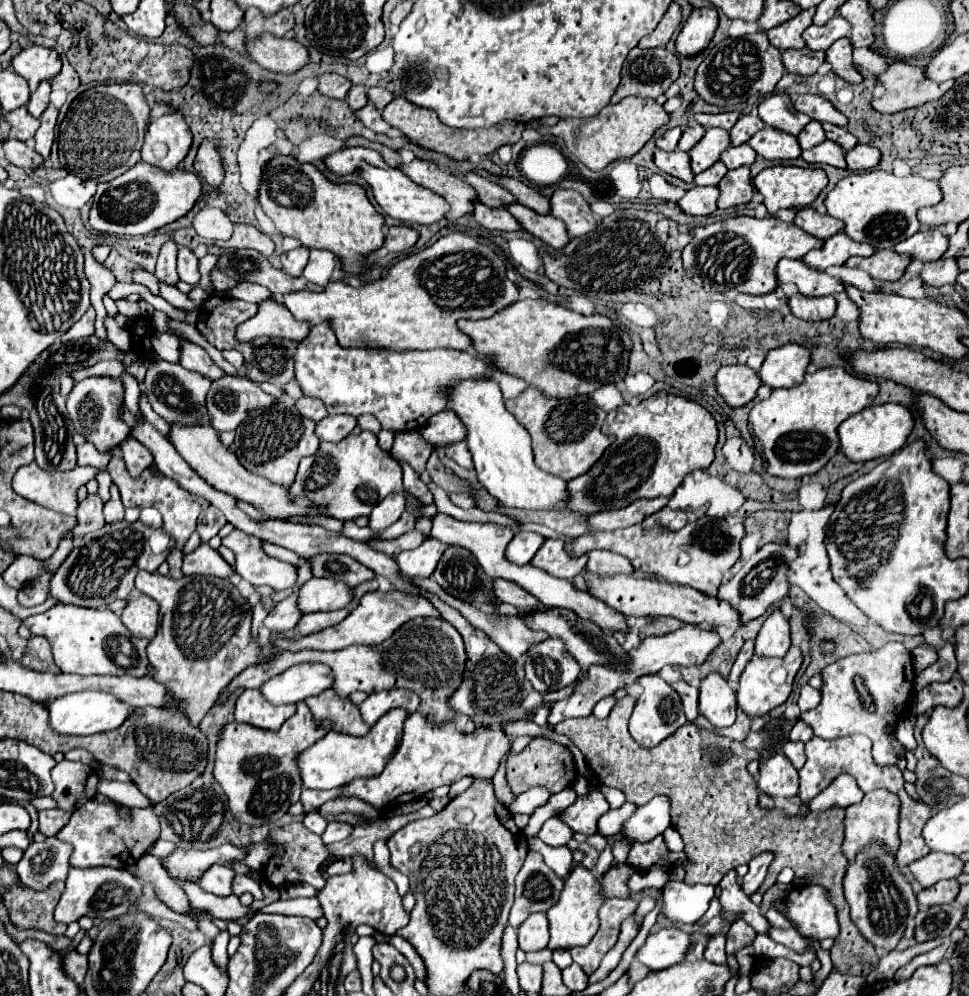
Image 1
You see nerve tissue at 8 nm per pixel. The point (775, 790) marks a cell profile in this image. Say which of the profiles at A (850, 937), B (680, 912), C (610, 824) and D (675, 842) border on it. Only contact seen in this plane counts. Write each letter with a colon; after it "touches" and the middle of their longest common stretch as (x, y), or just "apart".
A: touches (757, 784)
B: apart
C: apart
D: apart

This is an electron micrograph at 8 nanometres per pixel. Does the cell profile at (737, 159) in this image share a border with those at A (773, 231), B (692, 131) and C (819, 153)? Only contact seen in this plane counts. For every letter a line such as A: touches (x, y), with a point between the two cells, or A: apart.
A: apart
B: apart
C: apart

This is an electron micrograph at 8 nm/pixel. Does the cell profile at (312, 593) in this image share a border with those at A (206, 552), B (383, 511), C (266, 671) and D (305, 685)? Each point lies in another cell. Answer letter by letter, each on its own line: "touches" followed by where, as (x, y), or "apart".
A: apart
B: apart
C: apart
D: apart

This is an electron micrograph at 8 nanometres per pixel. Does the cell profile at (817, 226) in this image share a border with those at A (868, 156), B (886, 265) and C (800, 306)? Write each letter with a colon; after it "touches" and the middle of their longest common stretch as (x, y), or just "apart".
A: apart
B: apart
C: apart

